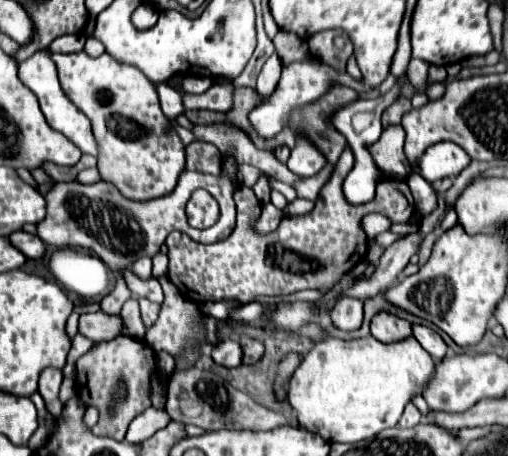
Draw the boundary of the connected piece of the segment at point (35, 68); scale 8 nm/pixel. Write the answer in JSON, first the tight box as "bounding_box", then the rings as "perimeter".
{"bounding_box":[19,50,97,156],"perimeter":[[[39,50],[35,52],[31,58],[27,58],[25,62],[19,64],[19,80],[39,98],[39,104],[41,104],[41,110],[49,122],[49,126],[57,132],[61,132],[63,136],[67,136],[81,152],[85,154],[91,154],[91,156],[97,156],[97,142],[93,138],[93,132],[91,132],[91,124],[87,120],[87,116],[75,108],[75,104],[71,104],[71,100],[63,94],[61,90],[61,84],[59,84],[59,78],[57,78],[57,68],[53,64],[53,60],[49,58],[49,50]]]}

